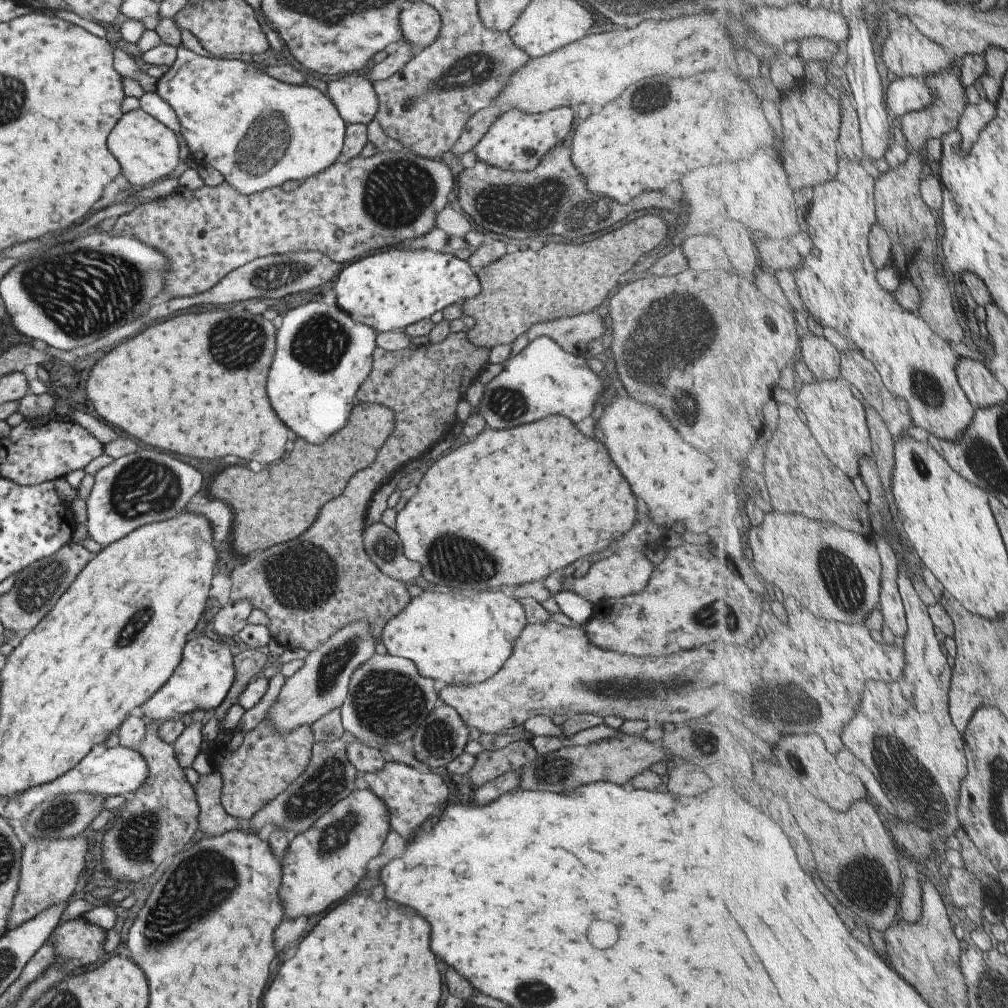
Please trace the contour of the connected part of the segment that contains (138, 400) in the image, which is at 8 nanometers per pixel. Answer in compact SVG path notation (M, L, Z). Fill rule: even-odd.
M236 304L230 312L198 316L180 314L146 328L138 336L110 350L90 372L86 388L88 399L108 424L160 450L208 460L234 454L248 460L272 462L286 452L284 446L288 442L288 428L278 420L266 394L266 378L275 354L274 342L276 326L264 316L252 314Z

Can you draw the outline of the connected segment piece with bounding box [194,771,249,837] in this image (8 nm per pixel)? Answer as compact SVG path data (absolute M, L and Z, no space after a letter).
M213 771L208 775L200 775L194 786L199 805L199 828L210 837L235 829L246 829L249 826L248 822L232 817L224 811L221 804L222 784L221 774Z

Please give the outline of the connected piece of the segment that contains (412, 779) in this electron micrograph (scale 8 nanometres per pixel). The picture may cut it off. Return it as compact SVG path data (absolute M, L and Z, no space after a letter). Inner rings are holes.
M390 759L380 771L364 774L368 789L386 804L391 828L406 842L414 840L420 826L442 810L448 800L448 788L443 779L433 772L417 770L415 765L396 763Z

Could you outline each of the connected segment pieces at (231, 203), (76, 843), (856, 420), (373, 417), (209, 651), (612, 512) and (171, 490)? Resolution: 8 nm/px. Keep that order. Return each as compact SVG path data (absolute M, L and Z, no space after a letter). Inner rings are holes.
M404 147L400 152L338 161L316 177L300 182L292 191L275 187L244 195L225 181L216 187L204 185L194 191L178 188L165 198L150 200L120 216L112 235L136 238L164 253L170 260L171 272L167 273L162 293L190 297L210 290L226 274L261 257L296 250L320 250L338 263L347 264L380 250L398 248L404 240L425 236L436 228L438 214L454 203L451 194L455 184L450 168L442 161L420 157Z
M84 834L70 839L30 839L21 853L20 881L7 921L7 932L20 927L48 908L68 902L89 860L91 846L92 842L88 842Z
M841 378L804 384L798 394L798 402L808 418L814 437L828 457L852 479L860 475L863 457L873 455L872 436L866 418L868 406L852 392L852 385Z
M358 402L346 427L332 436L332 442L326 440L326 444L318 445L318 450L315 445L298 438L294 452L290 452L286 460L278 460L274 468L266 468L266 472L252 472L246 466L228 466L214 478L210 494L234 504L232 551L238 556L249 556L258 553L258 548L268 549L307 532L317 520L322 504L340 496L359 471L376 461L377 453L394 430L395 412L392 409L378 403Z
M202 635L194 640L188 640L184 646L180 664L166 684L143 704L142 712L146 718L154 722L181 719L196 710L213 713L234 685L236 679L234 657L230 648L216 640L210 640Z
M560 416L552 418L552 422L548 424L530 424L530 426L519 425L508 430L486 430L482 434L478 434L472 442L462 444L460 448L452 450L450 454L442 456L436 460L417 488L409 493L406 506L397 513L396 533L404 546L404 553L409 560L418 562L423 568L422 576L432 584L446 584L450 588L472 588L472 590L486 590L488 586L504 586L504 584L524 584L524 582L532 582L532 580L540 580L546 578L548 574L542 572L554 572L560 570L572 562L576 562L578 558L586 558L598 550L604 550L612 540L618 540L620 536L624 536L636 522L636 498L630 490L630 484L626 482L626 478L620 474L620 470L616 468L616 464L610 460L610 454L606 450L606 446L594 438L584 436L580 430L574 428L574 424ZM544 426L548 426L546 430L550 432L550 438L544 438ZM544 542L548 544L548 548L552 546L552 558L544 558Z
M140 448L138 452L114 459L112 464L98 470L95 475L95 484L87 499L88 520L85 522L85 526L92 539L103 547L109 546L124 539L130 532L143 525L182 514L182 510L188 506L190 498L202 490L202 484L204 484L202 474L196 468L192 468L188 462L178 460L176 456L172 456L168 452L160 452L156 448Z

